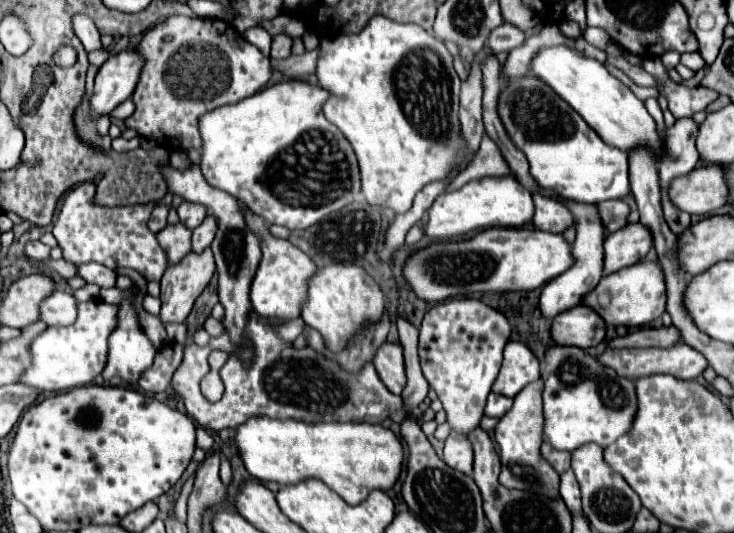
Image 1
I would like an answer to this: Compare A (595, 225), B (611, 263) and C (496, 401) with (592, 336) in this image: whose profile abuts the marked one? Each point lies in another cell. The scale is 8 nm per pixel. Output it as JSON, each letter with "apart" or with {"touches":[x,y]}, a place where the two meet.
{"A":{"touches":[566,310]},"B":"apart","C":"apart"}

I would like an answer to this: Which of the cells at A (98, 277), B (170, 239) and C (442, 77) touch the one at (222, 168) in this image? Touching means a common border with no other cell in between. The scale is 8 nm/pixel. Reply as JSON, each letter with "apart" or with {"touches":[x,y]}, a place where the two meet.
{"A":"apart","B":"apart","C":{"touches":[341,134]}}

